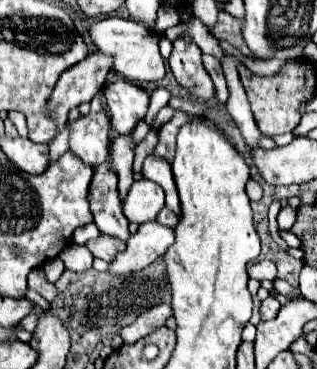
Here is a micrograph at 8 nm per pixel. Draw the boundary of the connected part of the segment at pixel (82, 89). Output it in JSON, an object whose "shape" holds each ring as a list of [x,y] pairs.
{"shape":[[[89,54],[83,62],[65,70],[51,94],[47,112],[57,124],[57,132],[67,124],[67,114],[71,108],[91,102],[91,98],[101,90],[105,78],[111,70],[111,58],[105,54]]]}

